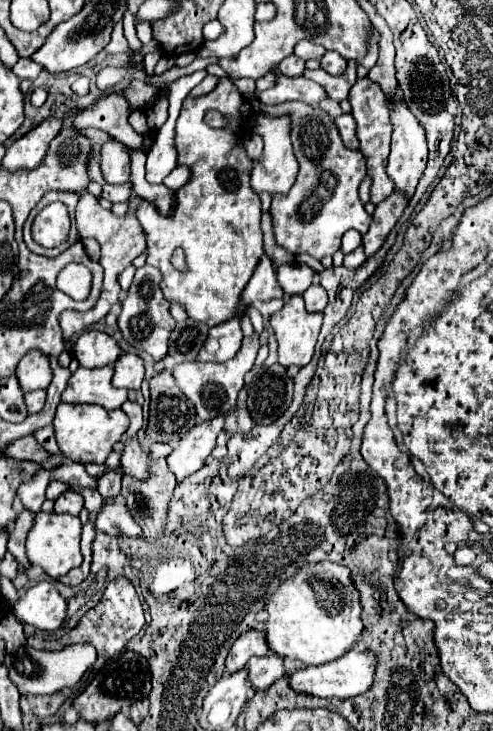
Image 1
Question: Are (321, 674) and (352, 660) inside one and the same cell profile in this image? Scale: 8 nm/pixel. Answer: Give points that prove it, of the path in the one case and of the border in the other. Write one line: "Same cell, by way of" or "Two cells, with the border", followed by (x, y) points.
Same cell, by way of (336, 666)

